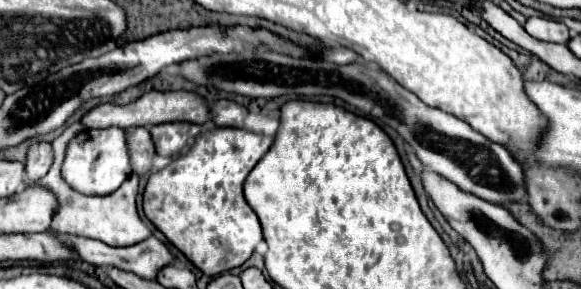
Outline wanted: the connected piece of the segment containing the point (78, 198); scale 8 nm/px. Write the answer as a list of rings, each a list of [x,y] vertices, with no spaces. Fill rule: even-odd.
[[[73,123],[57,139],[53,139],[55,163],[53,163],[49,175],[45,175],[39,181],[39,185],[47,185],[47,187],[51,187],[51,191],[55,191],[55,195],[59,195],[59,211],[55,213],[55,223],[51,223],[51,229],[71,233],[71,235],[83,235],[89,239],[99,239],[111,247],[129,247],[129,245],[149,239],[153,233],[141,221],[141,217],[137,213],[137,193],[139,193],[139,177],[137,175],[131,175],[117,191],[113,191],[111,195],[105,195],[105,197],[83,195],[65,183],[65,179],[61,175],[61,165],[65,159],[67,145],[75,135],[79,135],[85,129],[87,127],[83,123]]]

